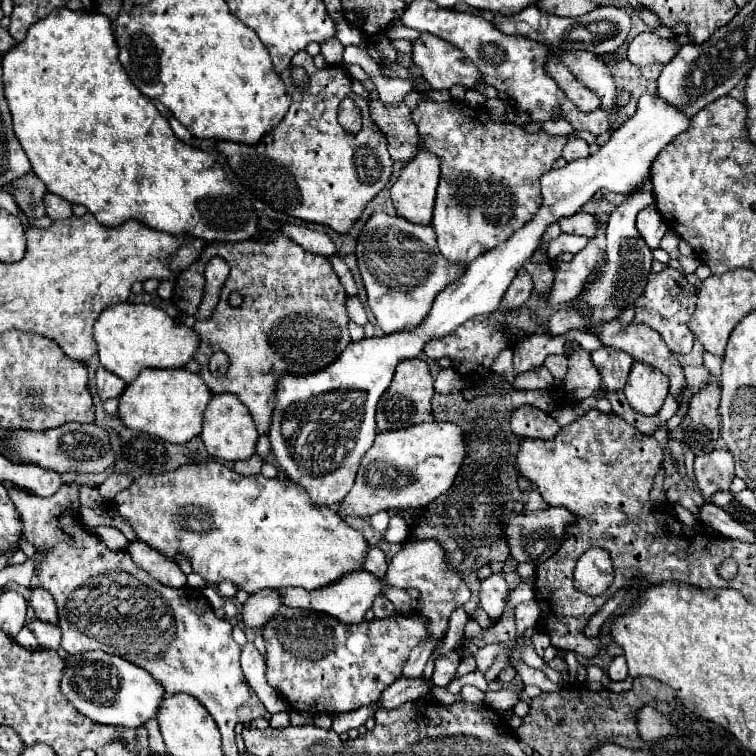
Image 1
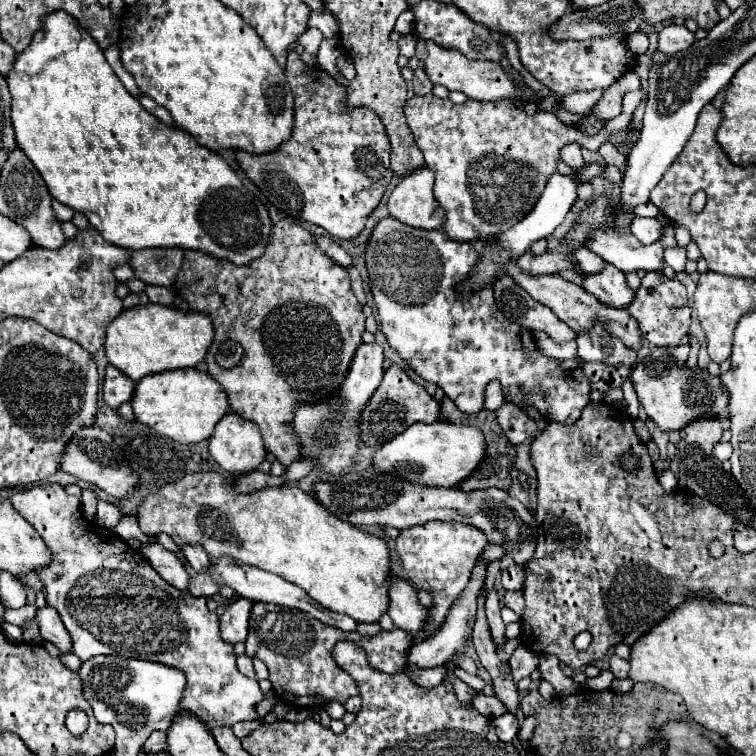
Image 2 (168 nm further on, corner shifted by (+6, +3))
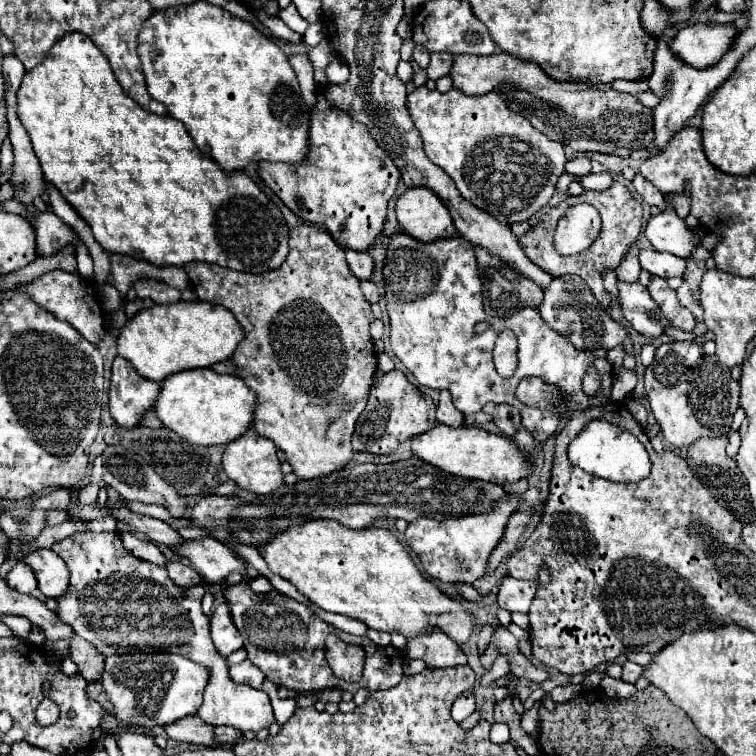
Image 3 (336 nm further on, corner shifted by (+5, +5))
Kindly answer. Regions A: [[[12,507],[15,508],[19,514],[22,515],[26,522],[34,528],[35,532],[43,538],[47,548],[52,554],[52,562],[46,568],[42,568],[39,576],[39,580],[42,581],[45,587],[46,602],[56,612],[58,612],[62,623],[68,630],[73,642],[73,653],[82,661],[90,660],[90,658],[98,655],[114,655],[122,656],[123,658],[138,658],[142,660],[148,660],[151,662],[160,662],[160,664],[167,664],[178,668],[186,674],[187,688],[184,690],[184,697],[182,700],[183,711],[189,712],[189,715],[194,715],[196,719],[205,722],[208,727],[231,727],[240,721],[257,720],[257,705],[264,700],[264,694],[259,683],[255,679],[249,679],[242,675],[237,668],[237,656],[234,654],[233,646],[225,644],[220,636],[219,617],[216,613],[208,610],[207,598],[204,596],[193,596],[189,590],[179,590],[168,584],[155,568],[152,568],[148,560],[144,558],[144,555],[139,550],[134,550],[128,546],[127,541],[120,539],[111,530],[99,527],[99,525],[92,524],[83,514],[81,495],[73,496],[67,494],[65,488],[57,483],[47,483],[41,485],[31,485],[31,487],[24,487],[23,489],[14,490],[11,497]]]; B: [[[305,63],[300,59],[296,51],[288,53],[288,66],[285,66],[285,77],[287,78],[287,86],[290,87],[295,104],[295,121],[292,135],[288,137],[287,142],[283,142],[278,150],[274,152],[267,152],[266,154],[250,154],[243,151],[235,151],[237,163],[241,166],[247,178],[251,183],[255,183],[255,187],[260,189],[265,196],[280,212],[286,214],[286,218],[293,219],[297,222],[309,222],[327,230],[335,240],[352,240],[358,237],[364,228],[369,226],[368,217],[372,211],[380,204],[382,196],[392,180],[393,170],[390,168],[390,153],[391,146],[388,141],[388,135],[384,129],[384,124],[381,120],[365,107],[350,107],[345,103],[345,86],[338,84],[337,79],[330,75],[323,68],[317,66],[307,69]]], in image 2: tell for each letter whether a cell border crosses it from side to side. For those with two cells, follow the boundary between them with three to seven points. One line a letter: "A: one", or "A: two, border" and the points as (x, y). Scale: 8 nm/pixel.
A: one
B: one

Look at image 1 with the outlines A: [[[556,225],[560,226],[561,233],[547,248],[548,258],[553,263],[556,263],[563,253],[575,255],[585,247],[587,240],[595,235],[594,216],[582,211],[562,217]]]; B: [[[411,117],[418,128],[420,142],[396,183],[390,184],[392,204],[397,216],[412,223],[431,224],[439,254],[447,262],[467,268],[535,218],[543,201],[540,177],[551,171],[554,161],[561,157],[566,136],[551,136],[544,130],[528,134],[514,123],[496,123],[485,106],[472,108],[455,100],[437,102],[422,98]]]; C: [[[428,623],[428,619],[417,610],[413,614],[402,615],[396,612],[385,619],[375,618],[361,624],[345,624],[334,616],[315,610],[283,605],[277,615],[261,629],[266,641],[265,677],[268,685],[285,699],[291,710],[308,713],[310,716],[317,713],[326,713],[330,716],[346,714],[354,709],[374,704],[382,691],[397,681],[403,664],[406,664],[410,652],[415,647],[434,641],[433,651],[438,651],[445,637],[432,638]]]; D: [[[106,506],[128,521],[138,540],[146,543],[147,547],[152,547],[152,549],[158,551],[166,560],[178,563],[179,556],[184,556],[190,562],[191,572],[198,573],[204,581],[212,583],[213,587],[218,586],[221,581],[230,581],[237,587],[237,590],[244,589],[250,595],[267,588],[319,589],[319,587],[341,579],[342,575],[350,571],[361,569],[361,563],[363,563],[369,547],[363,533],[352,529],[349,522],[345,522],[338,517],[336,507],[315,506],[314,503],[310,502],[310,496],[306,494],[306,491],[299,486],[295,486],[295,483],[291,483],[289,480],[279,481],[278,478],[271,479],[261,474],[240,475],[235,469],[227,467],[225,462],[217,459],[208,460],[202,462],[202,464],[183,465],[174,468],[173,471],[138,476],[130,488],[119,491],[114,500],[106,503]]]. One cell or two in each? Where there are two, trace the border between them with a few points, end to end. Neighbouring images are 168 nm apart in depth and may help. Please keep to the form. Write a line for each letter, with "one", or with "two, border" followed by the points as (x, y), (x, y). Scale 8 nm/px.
A: two, border (561, 232), (583, 235), (587, 239)
B: two, border (420, 141), (435, 155), (439, 167), (431, 224)
C: one
D: one

